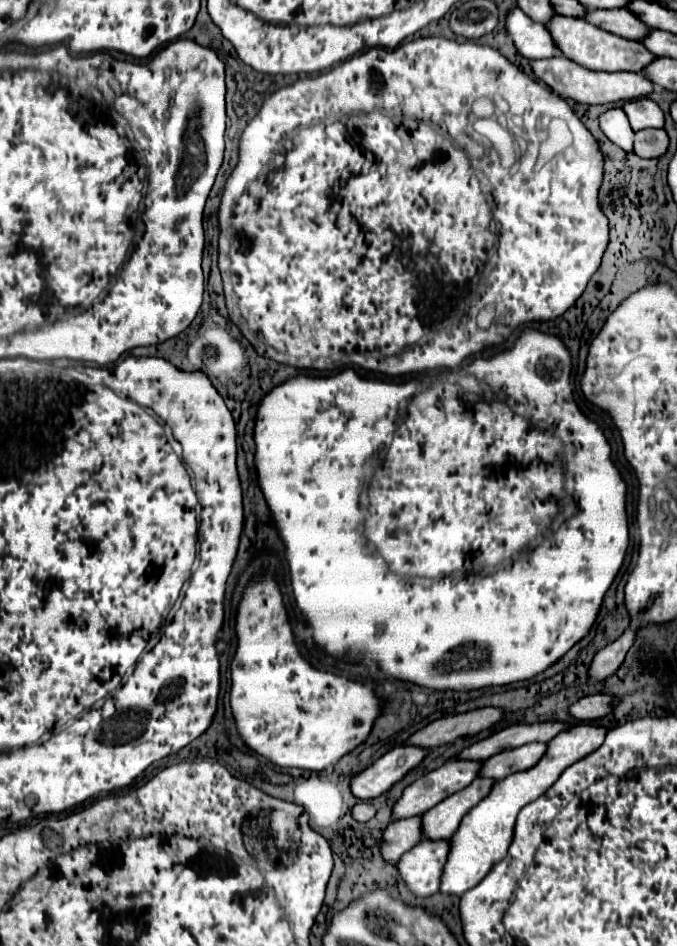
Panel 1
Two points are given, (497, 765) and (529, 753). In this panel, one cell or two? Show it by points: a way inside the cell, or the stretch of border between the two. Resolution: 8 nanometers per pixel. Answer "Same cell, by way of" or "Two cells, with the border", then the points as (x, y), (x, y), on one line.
Same cell, by way of (513, 756)

